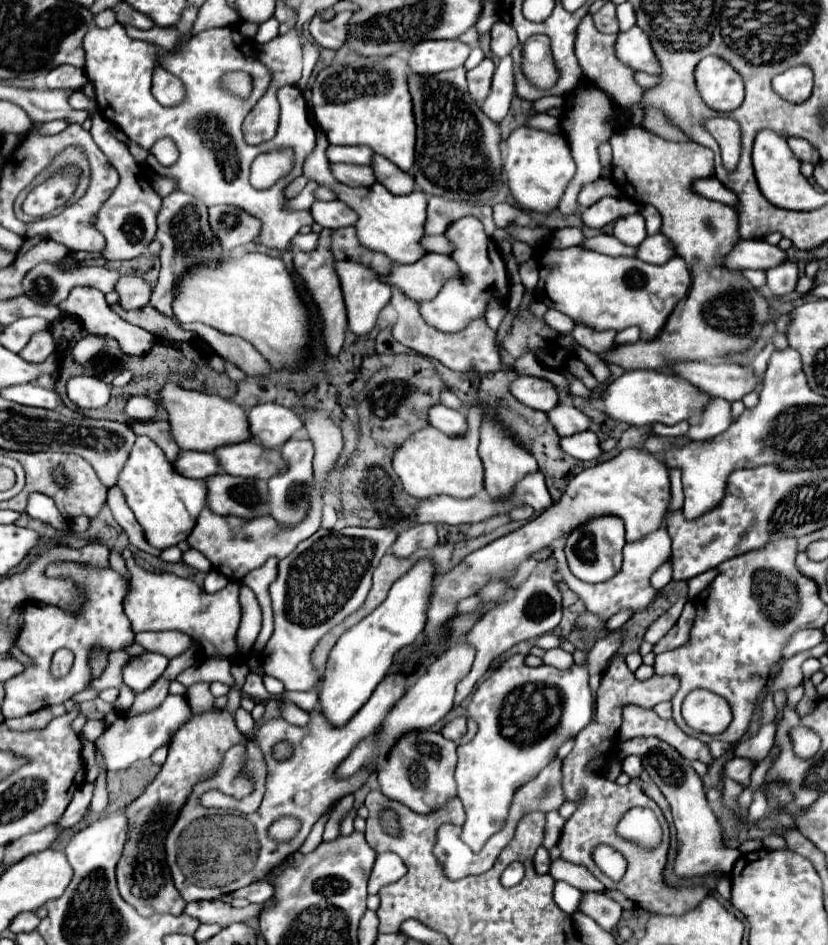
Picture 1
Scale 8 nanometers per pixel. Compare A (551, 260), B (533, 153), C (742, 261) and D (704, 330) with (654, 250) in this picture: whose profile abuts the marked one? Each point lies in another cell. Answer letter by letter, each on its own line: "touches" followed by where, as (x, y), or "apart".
A: touches (652, 263)
B: apart
C: apart
D: touches (670, 242)

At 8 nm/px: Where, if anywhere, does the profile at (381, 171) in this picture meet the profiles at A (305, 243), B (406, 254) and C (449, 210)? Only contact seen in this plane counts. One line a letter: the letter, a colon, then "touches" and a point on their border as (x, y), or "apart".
A: apart
B: touches (393, 192)
C: apart

